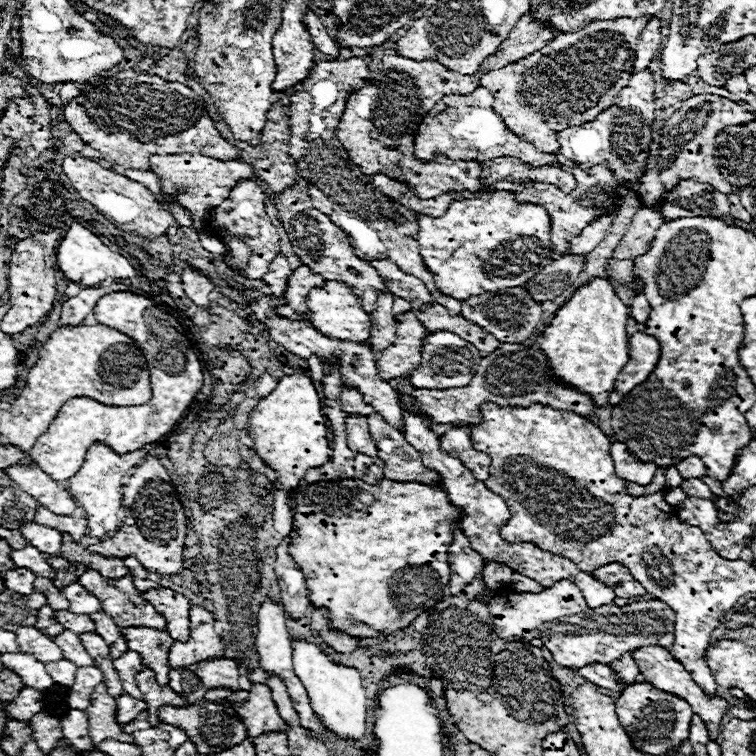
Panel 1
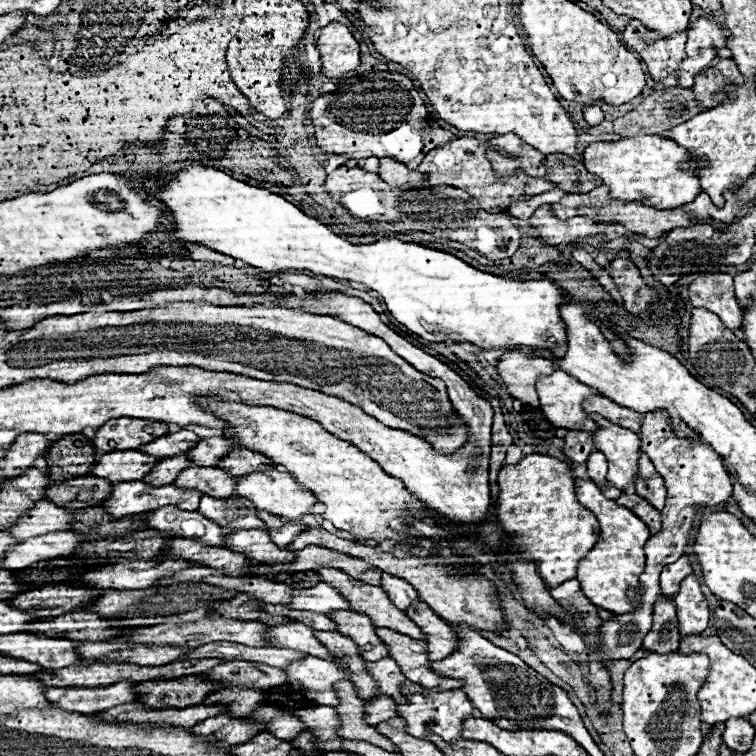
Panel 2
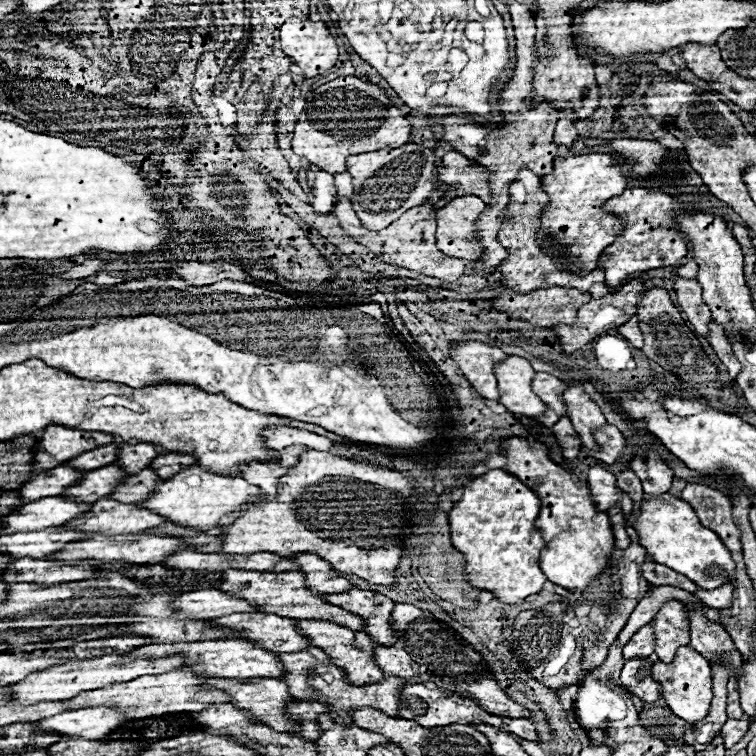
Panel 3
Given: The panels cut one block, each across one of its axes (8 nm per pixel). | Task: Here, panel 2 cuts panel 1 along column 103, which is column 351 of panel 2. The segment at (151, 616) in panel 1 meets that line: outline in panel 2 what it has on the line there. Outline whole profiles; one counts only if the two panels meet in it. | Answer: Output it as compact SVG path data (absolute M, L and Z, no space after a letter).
M320 568L318 570L322 582L332 584L338 592L352 604L354 612L368 612L374 624L382 628L392 628L396 632L404 632L412 638L424 638L426 634L414 624L402 610L398 610L388 594L380 586L370 586L360 580L354 580L350 574L338 568Z

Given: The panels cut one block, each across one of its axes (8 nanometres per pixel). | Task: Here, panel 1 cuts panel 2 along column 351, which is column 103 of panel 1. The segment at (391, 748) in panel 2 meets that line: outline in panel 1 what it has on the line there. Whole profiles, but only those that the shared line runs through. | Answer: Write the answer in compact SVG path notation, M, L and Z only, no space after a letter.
M100 682L94 688L94 700L86 708L86 712L88 712L90 724L92 724L90 736L96 744L106 740L106 738L120 740L120 742L134 742L134 738L130 734L126 734L120 728L120 724L116 722L116 698L106 692L104 682Z

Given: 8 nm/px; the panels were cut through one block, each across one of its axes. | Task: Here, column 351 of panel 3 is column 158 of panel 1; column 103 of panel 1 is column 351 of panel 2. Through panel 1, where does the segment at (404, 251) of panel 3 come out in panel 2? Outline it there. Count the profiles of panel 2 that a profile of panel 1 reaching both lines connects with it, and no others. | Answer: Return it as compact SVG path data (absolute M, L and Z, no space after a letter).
M340 166L326 178L326 190L336 198L352 216L364 222L390 222L400 232L420 230L448 240L466 244L468 248L478 250L490 260L508 258L518 250L520 230L512 224L510 214L490 214L478 210L478 200L468 192L462 192L452 186L436 188L418 188L418 190L400 190L390 188L380 176L362 170L360 166Z

